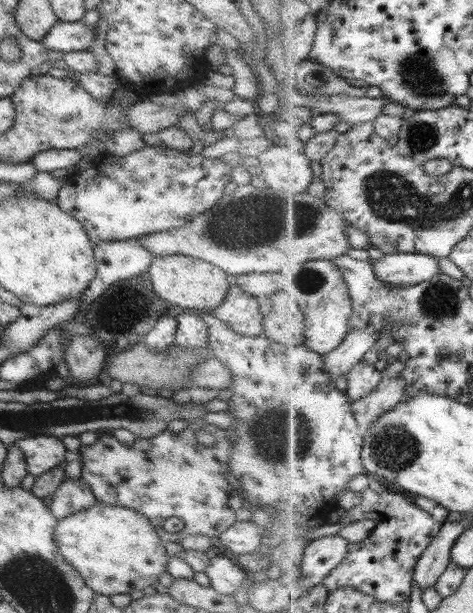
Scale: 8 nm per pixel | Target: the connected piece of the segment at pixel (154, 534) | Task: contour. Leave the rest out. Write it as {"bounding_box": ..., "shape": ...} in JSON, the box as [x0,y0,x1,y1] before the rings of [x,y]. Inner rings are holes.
{"bounding_box":[55,501,167,597],"shape":[[[97,501],[89,508],[79,509],[61,519],[55,525],[55,542],[68,564],[85,580],[95,594],[111,597],[113,594],[131,594],[134,591],[153,586],[166,572],[167,550],[158,530],[140,512],[119,505],[103,504]]]}

